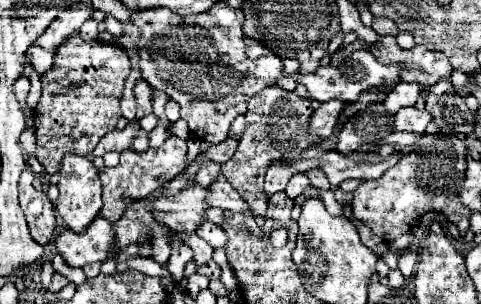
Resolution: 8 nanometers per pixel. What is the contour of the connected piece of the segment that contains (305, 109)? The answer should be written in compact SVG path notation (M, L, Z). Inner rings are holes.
M270 85L256 93L248 101L246 113L246 131L238 143L236 153L230 161L222 165L222 175L230 181L230 185L250 203L254 215L266 213L266 197L264 197L264 175L266 167L274 159L298 157L306 147L318 143L318 137L308 133L308 117L314 111L312 99L298 97L292 91L286 91L278 85Z

